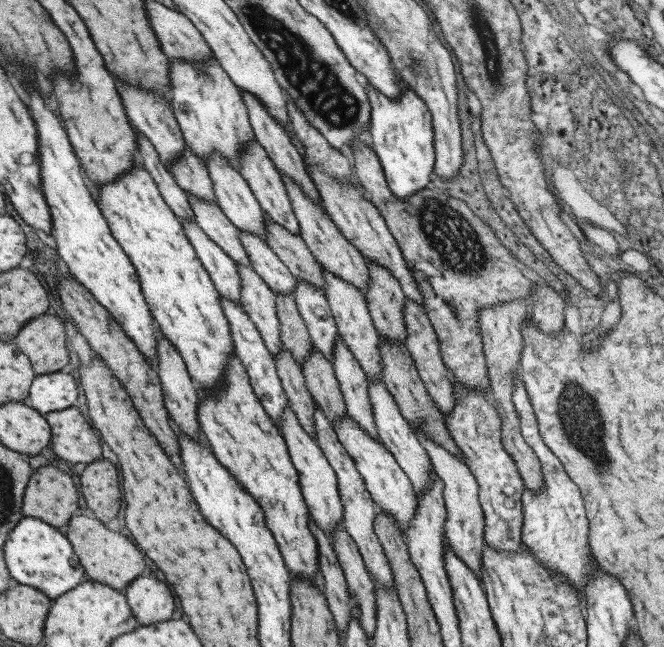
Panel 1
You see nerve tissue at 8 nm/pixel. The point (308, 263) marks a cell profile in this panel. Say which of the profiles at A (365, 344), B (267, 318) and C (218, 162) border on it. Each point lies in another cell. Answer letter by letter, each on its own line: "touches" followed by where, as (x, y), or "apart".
A: touches (323, 280)
B: apart
C: touches (264, 230)

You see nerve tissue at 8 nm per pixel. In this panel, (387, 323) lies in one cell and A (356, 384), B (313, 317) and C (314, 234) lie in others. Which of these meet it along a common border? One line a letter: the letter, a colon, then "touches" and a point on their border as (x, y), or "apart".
A: apart
B: apart
C: touches (368, 278)

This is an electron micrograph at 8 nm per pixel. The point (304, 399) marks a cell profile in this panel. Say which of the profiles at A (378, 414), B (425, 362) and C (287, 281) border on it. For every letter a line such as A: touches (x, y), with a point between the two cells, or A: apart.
A: apart
B: apart
C: apart

